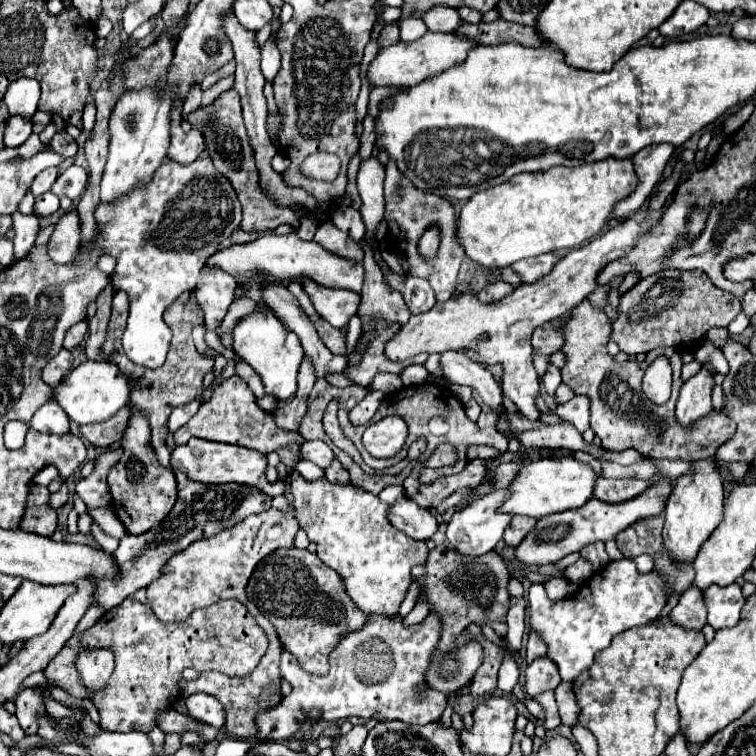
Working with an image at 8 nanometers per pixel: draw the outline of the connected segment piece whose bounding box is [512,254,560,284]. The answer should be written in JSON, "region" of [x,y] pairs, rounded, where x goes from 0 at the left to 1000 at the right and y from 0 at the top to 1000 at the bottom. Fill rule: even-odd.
{"region":[[[722,336],[722,339],[709,339],[709,341],[696,341],[685,349],[677,349],[680,357],[690,360],[690,370],[704,376],[717,370],[720,365],[725,365],[730,360],[730,354],[735,352],[735,347],[741,344],[738,336]]]}

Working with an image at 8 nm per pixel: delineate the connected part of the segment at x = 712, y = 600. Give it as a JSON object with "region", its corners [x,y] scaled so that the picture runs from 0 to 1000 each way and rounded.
{"region":[[[966,772],[958,778],[939,775],[931,783],[931,791],[934,791],[934,804],[937,804],[937,825],[944,833],[968,831],[976,825],[979,804],[987,796],[976,772]]]}

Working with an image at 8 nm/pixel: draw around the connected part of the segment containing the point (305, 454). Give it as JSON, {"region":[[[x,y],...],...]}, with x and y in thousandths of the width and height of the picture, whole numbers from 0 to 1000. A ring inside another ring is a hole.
{"region":[[[426,582],[402,585],[397,593],[399,593],[399,606],[413,608],[413,611],[421,614],[423,619],[431,619],[431,614],[437,614],[437,608],[442,608],[439,595],[437,595]]]}

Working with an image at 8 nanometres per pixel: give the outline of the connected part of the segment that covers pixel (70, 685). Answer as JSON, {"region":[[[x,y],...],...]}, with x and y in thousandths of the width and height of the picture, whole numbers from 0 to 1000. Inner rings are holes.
{"region":[[[167,791],[156,804],[148,804],[146,810],[140,810],[122,831],[98,839],[87,849],[87,857],[82,857],[82,862],[71,873],[66,873],[66,878],[58,884],[58,894],[66,902],[71,902],[77,910],[90,915],[93,921],[119,926],[127,934],[127,939],[132,942],[132,963],[135,966],[175,968],[175,966],[185,963],[188,968],[198,968],[206,960],[206,947],[222,937],[228,937],[230,929],[238,923],[241,915],[235,910],[235,902],[241,897],[243,884],[257,884],[262,889],[288,886],[288,889],[299,889],[307,896],[323,894],[339,884],[347,865],[352,862],[352,854],[354,854],[352,839],[339,825],[336,815],[325,807],[325,802],[315,794],[294,794],[283,802],[257,807],[243,823],[217,825],[204,815],[204,810],[196,802],[185,799],[183,794]],[[122,857],[143,857],[153,868],[153,884],[132,915],[116,915],[114,907],[108,905],[103,886],[101,886],[103,862],[122,860]]]}

